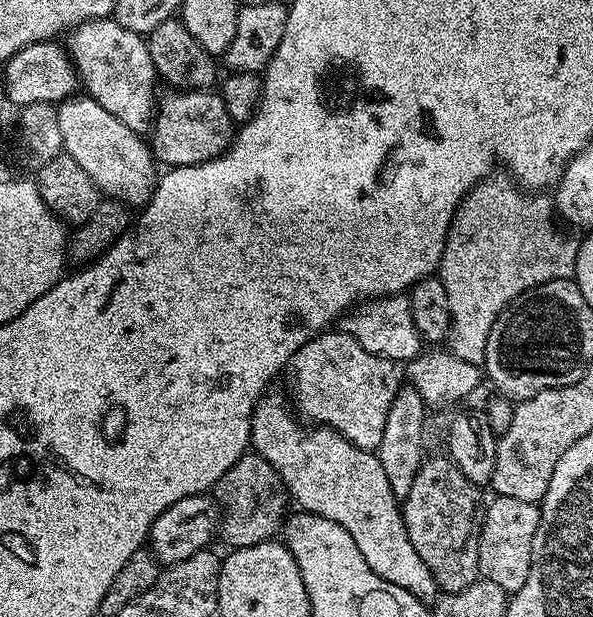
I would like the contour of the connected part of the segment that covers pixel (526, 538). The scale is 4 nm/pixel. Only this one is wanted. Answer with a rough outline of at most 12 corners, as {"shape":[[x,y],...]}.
{"shape":[[494,496],[478,573],[513,596],[532,568],[540,506]]}

